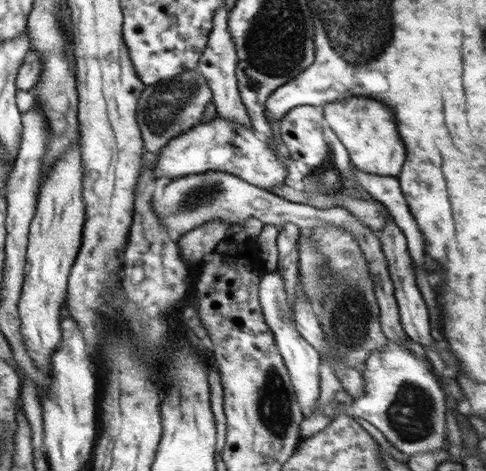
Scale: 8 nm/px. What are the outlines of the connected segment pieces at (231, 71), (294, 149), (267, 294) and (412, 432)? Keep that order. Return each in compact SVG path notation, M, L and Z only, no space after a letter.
M223 4L213 18L213 30L209 35L208 46L205 48L204 57L197 64L196 70L207 80L208 86L213 94L213 103L216 106L217 116L225 117L226 120L233 120L248 129L253 129L253 124L247 113L244 103L241 101L241 94L237 83L237 50L235 49L232 37L230 36L227 20L229 10Z
M312 105L291 108L280 120L280 136L289 156L313 169L320 166L331 150L324 140L325 126L322 109Z
M279 270L264 272L259 284L259 301L262 305L263 317L273 334L277 350L285 362L286 369L292 378L294 391L300 403L300 409L305 416L311 415L320 395L320 359L319 352L310 345L300 333L290 317L287 305L287 294L282 275Z
M387 341L386 347L373 351L364 364L362 380L366 391L352 406L346 405L344 413L368 420L404 454L447 449L445 393L431 365L398 341Z

